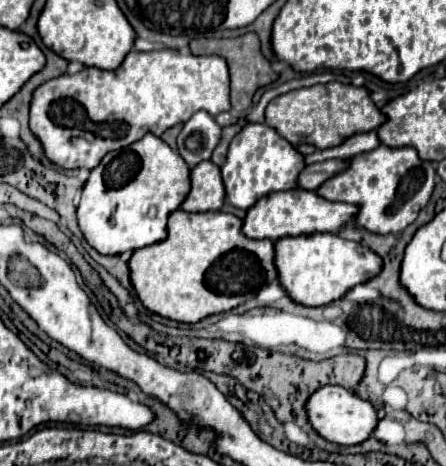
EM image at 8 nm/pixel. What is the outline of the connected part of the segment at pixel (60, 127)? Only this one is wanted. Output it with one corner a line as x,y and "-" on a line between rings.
158,49
158,51
148,51
148,53
140,53
140,51
130,51
122,65
116,69
116,71
104,71
104,69
96,69
96,67
86,67
82,69
80,73
76,75
60,75
60,77
54,77
50,81
46,81
44,85
40,85
34,95
32,95
32,101
30,101
30,131
40,139
42,147
44,147
44,155
58,167
62,169
94,169
102,157
114,149
122,149
122,147
128,147
130,143
138,141
140,137
144,137
146,133
152,133
152,135
162,135
166,129
170,129
172,125
176,123
186,123
194,113
199,110
208,111
212,115
218,115
222,111
230,111
230,99
228,99
228,67
226,67
226,61
218,55
208,55
208,57
196,57
196,55
182,55
180,51
174,51
174,49

